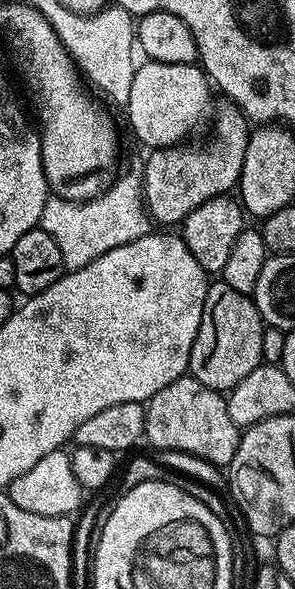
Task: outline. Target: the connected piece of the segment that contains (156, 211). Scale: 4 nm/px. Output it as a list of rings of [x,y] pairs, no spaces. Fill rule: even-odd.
[[[222,100],[222,105],[212,110],[211,125],[213,121],[213,138],[206,145],[192,149],[189,143],[173,145],[169,149],[154,149],[145,161],[145,169],[141,173],[141,191],[145,195],[145,209],[150,218],[157,221],[161,227],[177,227],[185,220],[195,207],[207,203],[207,199],[215,199],[232,194],[238,188],[243,171],[243,154],[247,152],[247,139],[251,132],[251,122],[238,111],[232,101]]]

